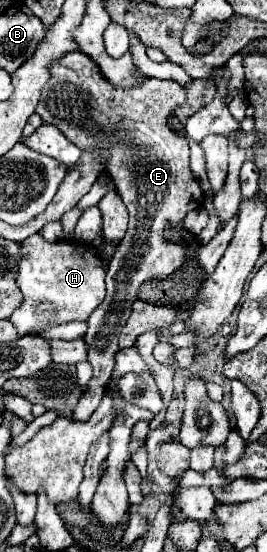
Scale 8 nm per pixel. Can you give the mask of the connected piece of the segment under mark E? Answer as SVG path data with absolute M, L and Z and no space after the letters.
M79 51L67 53L67 55L63 55L63 59L57 59L55 63L51 63L51 79L47 81L47 87L43 87L43 91L41 91L39 105L37 105L35 113L45 123L55 125L81 151L99 151L99 149L111 151L111 159L107 161L107 173L115 181L117 191L129 211L127 233L121 239L117 253L109 261L107 279L105 279L107 281L107 297L93 311L93 315L87 321L89 329L87 329L87 335L83 337L83 341L87 343L87 353L89 353L87 361L93 365L93 377L87 385L87 393L83 395L83 399L79 399L79 403L73 411L73 421L87 421L95 413L95 409L99 407L99 403L107 391L107 383L109 383L109 377L111 377L111 371L115 365L115 353L119 351L117 337L131 315L131 305L139 299L139 287L145 281L167 279L173 271L177 271L185 265L184 244L169 243L163 236L167 225L177 227L189 211L201 209L201 205L203 205L203 199L201 199L203 191L199 189L197 181L193 179L193 175L189 171L189 145L187 145L185 137L177 137L167 127L167 117L171 115L171 111L175 107L185 103L185 93L187 93L187 87L179 85L173 79L167 79L167 81L145 79L139 87L129 87L129 89L113 87L107 83L105 77L101 77L97 65L87 55L81 55Z

